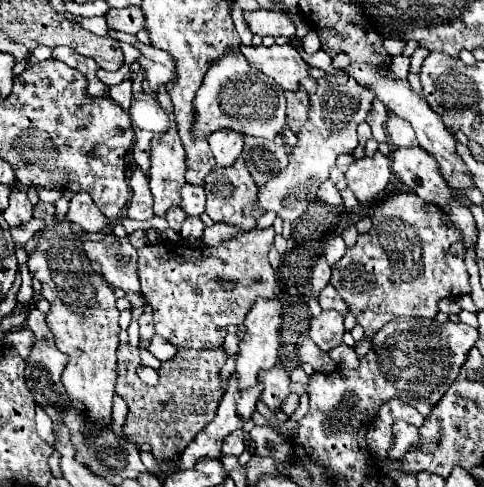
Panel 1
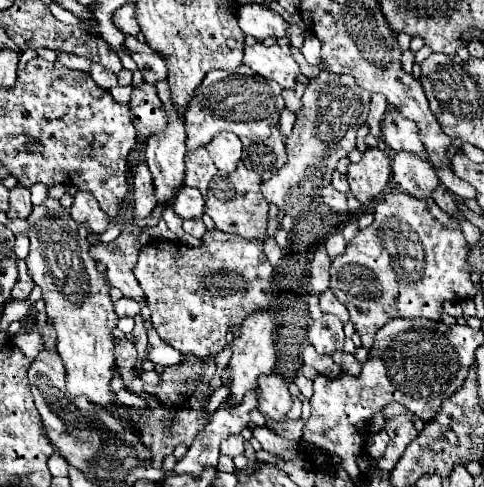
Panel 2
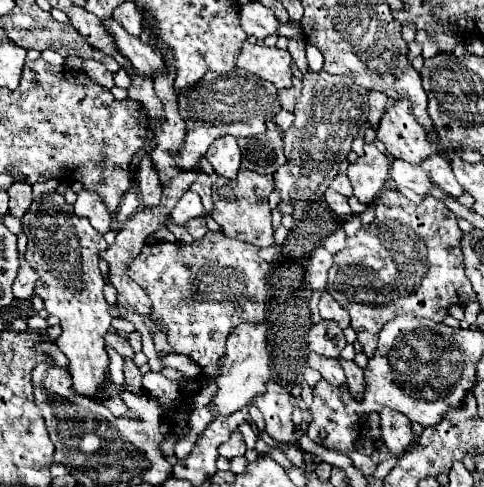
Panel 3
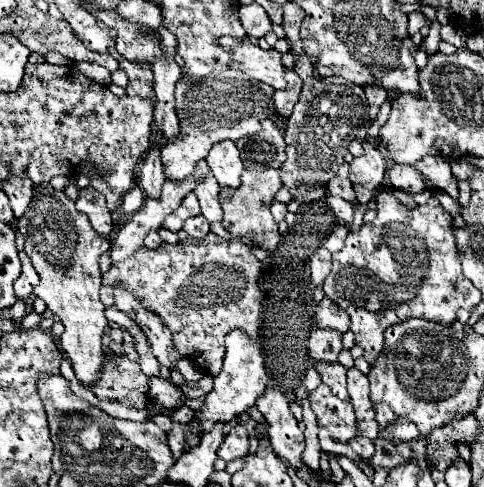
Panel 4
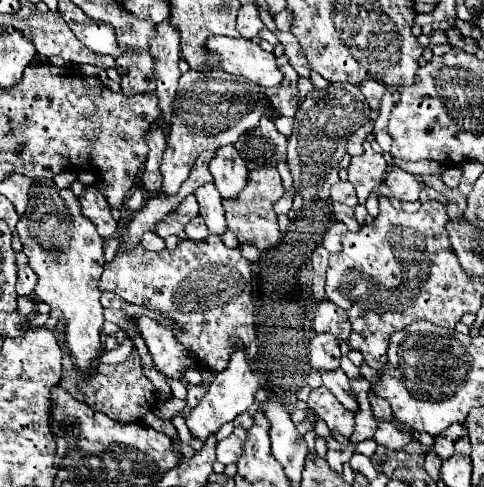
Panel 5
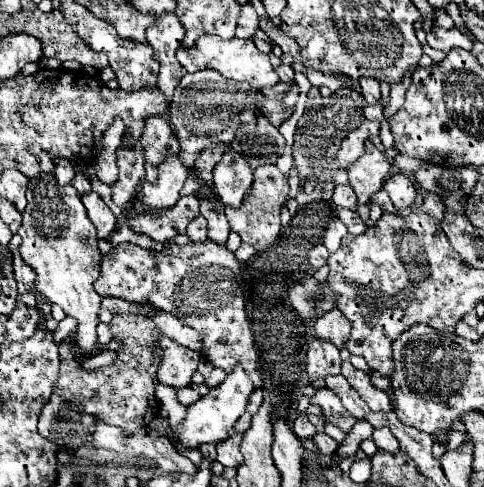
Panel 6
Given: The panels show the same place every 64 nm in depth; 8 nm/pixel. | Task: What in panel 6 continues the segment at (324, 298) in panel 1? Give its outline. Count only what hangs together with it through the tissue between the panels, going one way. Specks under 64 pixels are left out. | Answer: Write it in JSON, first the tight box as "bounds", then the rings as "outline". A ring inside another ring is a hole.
{"bounds":[314,310,350,350],"outline":[[[332,310],[332,312],[324,314],[322,318],[318,318],[316,324],[314,324],[314,330],[316,330],[316,336],[320,340],[332,342],[338,350],[342,350],[344,342],[350,336],[348,318],[340,310]]]}

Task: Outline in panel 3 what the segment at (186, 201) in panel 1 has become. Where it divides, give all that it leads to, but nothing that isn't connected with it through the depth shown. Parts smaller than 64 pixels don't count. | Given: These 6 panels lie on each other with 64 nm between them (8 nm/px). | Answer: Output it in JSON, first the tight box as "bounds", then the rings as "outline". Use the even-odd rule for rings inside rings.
{"bounds":[170,190,204,226],"outline":[[[188,190],[180,200],[178,200],[178,206],[170,212],[170,220],[176,224],[176,226],[184,226],[190,218],[196,218],[196,216],[204,216],[204,208],[202,208],[202,202],[200,202],[200,196],[192,190]]]}

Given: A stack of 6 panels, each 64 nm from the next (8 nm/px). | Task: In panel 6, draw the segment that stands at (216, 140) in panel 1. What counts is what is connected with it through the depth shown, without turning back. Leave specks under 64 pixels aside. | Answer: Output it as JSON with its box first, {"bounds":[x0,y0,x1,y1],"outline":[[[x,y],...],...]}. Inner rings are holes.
{"bounds":[214,150,252,208],"outline":[[[228,150],[214,168],[214,188],[224,206],[240,208],[252,188],[252,180],[250,166],[234,150]]]}

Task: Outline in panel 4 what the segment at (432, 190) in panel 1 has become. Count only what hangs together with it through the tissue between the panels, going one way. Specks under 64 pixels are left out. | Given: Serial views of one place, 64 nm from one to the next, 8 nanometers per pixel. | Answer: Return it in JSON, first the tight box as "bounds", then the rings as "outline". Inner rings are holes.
{"bounds":[388,164,426,194],"outline":[[[394,164],[388,170],[388,180],[392,188],[404,190],[404,192],[412,192],[412,194],[420,194],[426,190],[426,182],[422,180],[422,176],[412,168],[412,166],[404,166],[404,164]]]}

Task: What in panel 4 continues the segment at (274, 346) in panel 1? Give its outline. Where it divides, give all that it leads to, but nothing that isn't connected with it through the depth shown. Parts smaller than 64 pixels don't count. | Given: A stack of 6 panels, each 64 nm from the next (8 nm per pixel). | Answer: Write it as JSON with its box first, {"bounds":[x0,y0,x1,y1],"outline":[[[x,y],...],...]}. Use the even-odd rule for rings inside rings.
{"bounds":[194,330,268,434],"outline":[[[232,330],[226,336],[226,358],[224,368],[218,376],[214,376],[214,388],[204,398],[202,406],[194,412],[194,420],[198,420],[198,432],[204,434],[218,422],[230,422],[238,414],[246,412],[250,406],[256,404],[256,398],[260,398],[266,390],[268,374],[264,370],[264,356],[252,338],[248,338],[242,330]]]}

